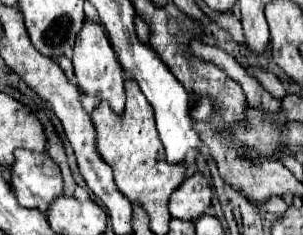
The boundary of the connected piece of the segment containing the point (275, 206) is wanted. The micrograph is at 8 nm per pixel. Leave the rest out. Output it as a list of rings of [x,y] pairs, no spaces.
[[[271,195],[265,203],[259,203],[259,205],[251,201],[251,205],[255,205],[255,207],[261,209],[261,211],[269,211],[269,213],[273,213],[273,215],[283,215],[285,209],[287,209],[285,201],[283,201],[279,195]]]

